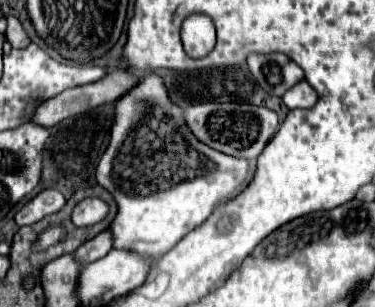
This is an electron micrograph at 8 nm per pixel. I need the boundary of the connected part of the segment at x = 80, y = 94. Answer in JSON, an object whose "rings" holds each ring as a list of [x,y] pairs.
{"rings":[[[117,68],[93,84],[65,90],[61,92],[61,96],[55,96],[53,100],[41,102],[41,108],[33,112],[31,122],[41,124],[43,128],[51,128],[69,116],[81,114],[89,108],[97,108],[107,102],[115,102],[129,88],[133,88],[135,82],[137,78],[131,76],[125,68]]]}

